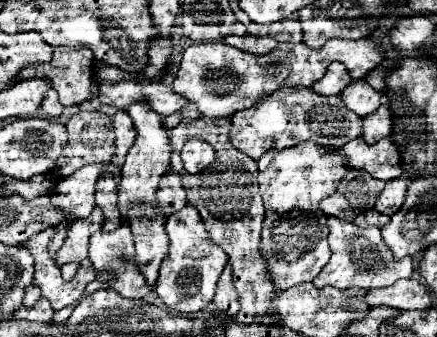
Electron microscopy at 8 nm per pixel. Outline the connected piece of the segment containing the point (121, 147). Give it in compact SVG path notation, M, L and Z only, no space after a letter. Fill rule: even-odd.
M117 112L113 116L113 130L115 130L115 146L117 152L113 156L111 162L115 162L115 166L123 166L123 160L131 148L131 144L135 142L135 126L131 124L131 118L127 116L127 112Z

